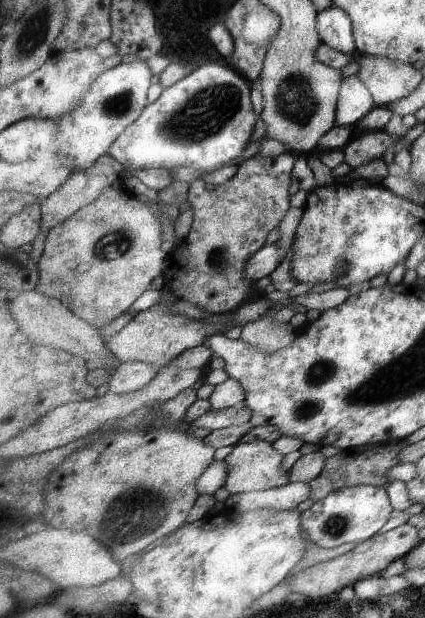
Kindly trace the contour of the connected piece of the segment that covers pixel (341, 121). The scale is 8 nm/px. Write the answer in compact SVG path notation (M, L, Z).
M354 74L344 81L338 107L338 127L355 126L355 124L379 107L370 87L362 81L360 74Z

